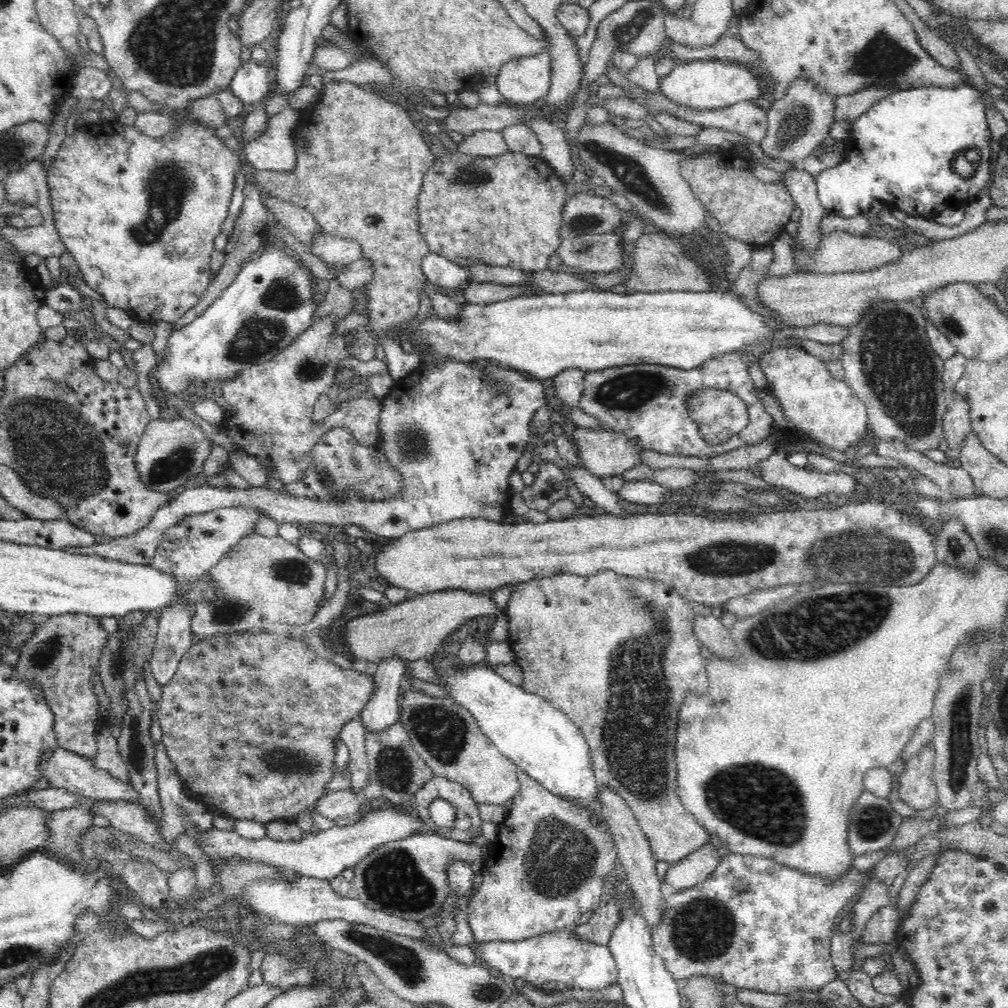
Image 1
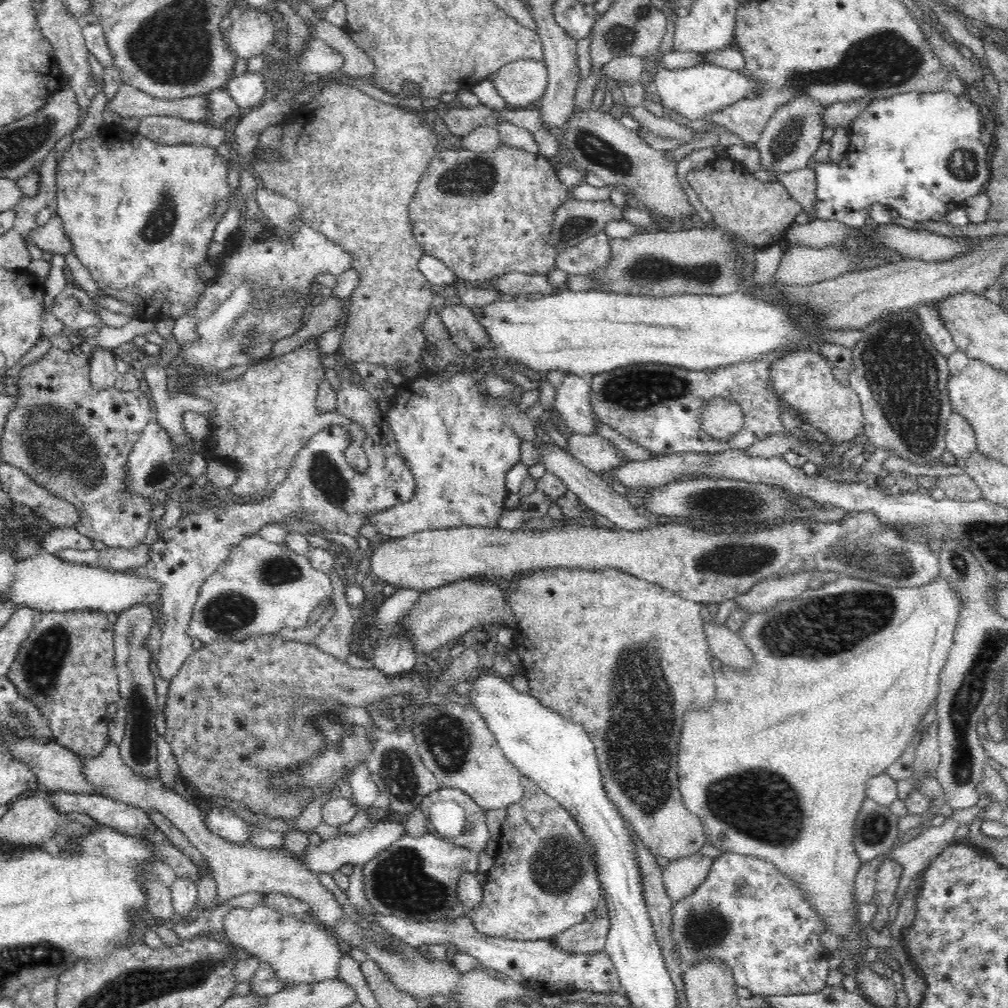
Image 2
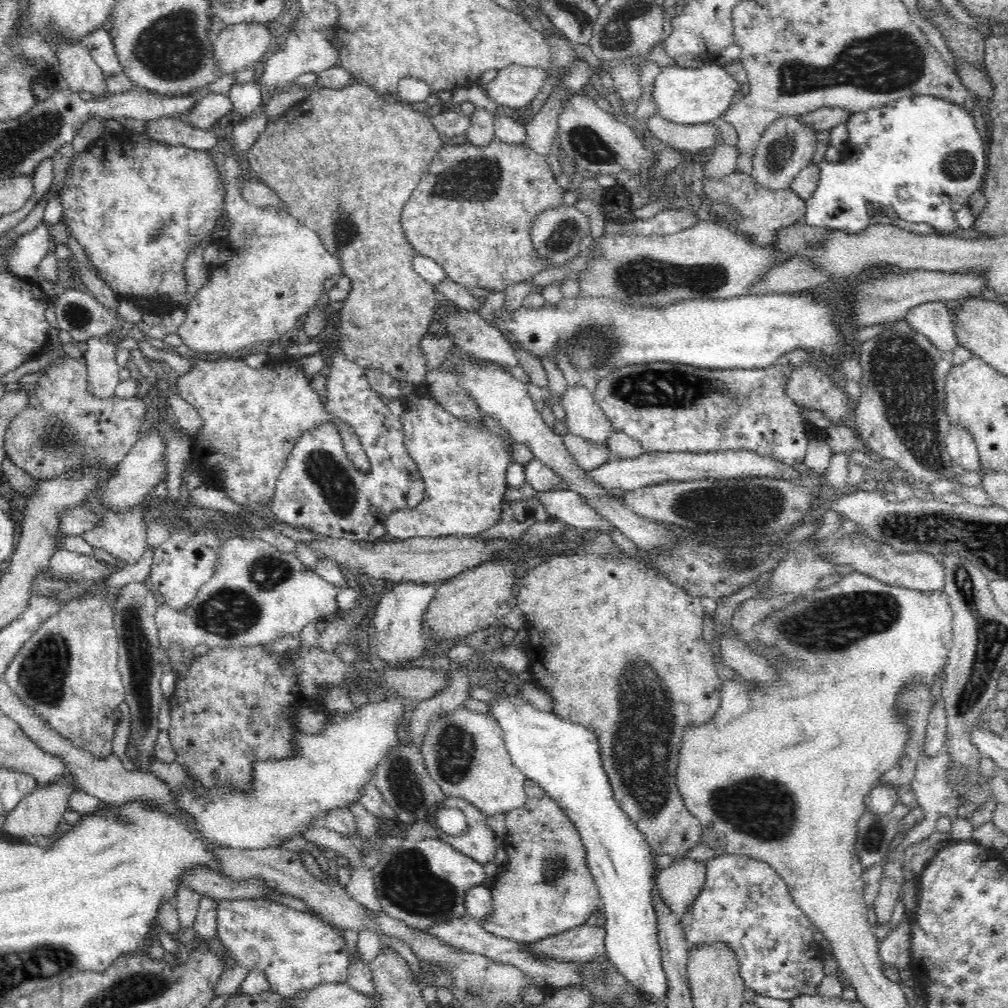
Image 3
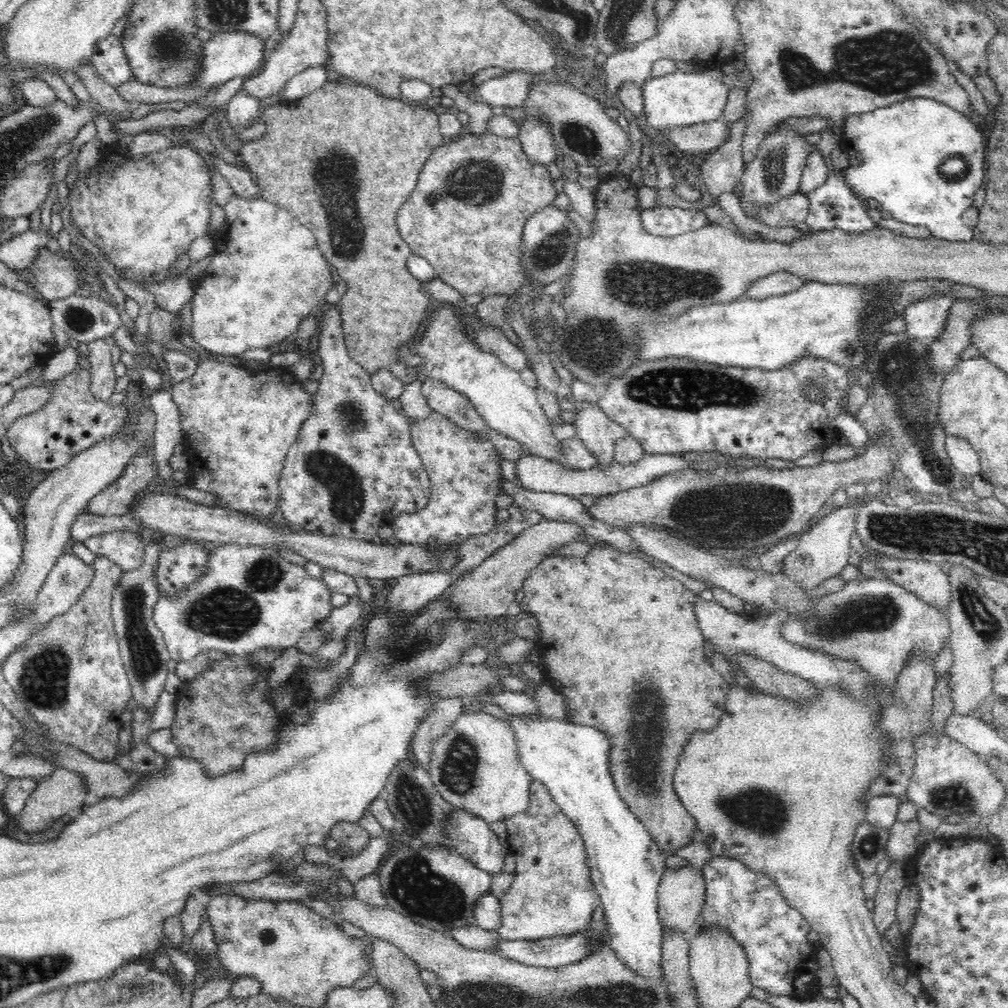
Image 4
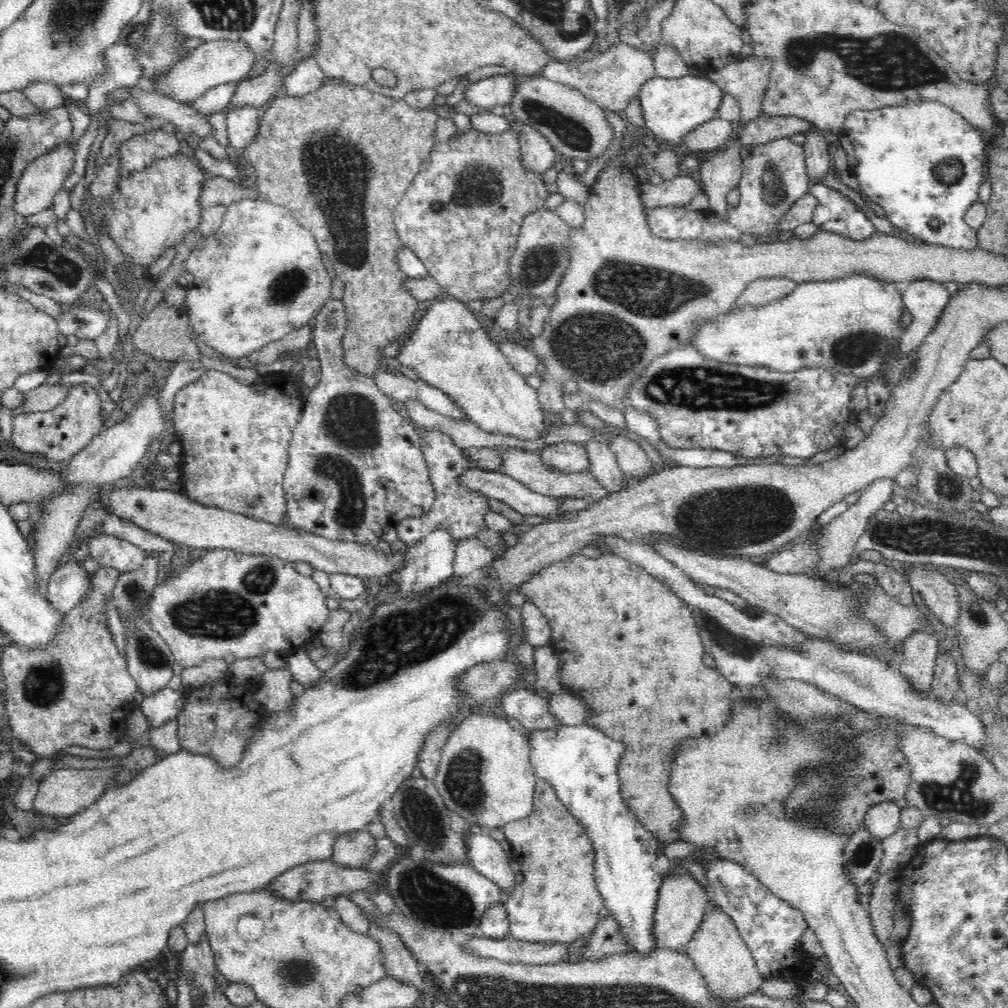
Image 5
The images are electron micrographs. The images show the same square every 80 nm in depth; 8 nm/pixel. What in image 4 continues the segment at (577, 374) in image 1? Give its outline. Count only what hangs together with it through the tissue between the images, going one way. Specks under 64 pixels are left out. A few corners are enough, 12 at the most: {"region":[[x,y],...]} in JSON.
{"region":[[578,402],[576,437],[598,468],[614,462],[614,444],[629,436],[600,406]]}

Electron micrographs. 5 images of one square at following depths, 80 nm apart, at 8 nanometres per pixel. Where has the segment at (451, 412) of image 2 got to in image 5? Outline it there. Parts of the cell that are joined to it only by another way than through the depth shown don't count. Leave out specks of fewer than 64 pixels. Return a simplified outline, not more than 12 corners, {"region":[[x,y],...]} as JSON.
{"region":[[440,429],[419,438],[435,490],[428,514],[396,524],[413,545],[446,525],[454,543],[488,529],[478,467]]}

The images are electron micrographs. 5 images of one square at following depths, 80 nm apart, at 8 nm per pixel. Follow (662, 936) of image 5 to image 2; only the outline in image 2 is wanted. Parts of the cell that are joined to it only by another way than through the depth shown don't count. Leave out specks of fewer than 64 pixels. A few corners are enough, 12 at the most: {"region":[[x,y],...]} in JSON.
{"region":[[692,854],[663,869],[672,903],[690,897],[714,857]]}

